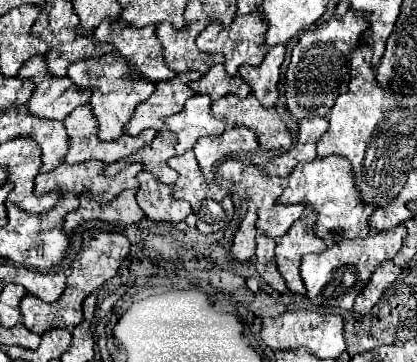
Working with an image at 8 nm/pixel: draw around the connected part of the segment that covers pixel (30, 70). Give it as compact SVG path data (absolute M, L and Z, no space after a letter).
M37 54L29 58L19 70L21 78L29 78L35 82L33 96L27 106L29 112L39 118L49 120L65 120L71 110L89 102L89 90L81 90L73 86L73 82L65 78L53 78L49 70L45 70L45 56Z

